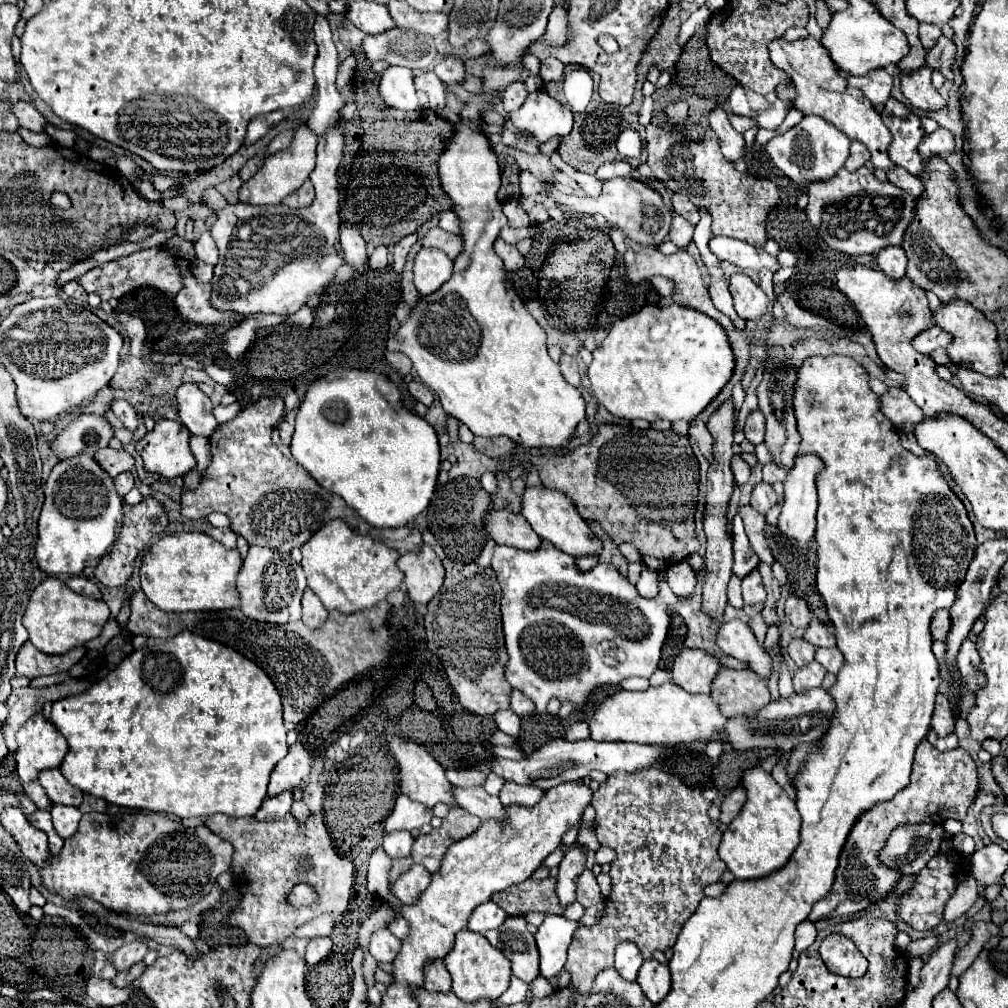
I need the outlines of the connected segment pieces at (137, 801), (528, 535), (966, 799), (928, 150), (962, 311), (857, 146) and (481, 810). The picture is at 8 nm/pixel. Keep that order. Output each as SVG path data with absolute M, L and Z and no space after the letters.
M180 632L178 636L168 638L168 640L148 638L144 648L138 648L130 656L126 656L122 660L122 664L118 664L106 678L102 678L100 682L90 686L86 692L68 696L64 700L56 700L52 706L50 720L62 732L62 736L66 738L66 742L70 746L70 752L64 756L64 762L60 764L60 772L72 786L80 788L86 794L102 798L106 802L118 804L118 806L166 812L166 814L178 816L178 818L210 816L216 812L232 816L232 818L254 816L266 798L270 772L288 752L286 728L282 722L282 700L280 700L276 686L272 686L272 680L264 674L264 670L260 670L254 662L250 662L236 650L232 650L224 644L216 644L214 640L196 636L192 632Z
M490 510L484 526L496 544L506 544L520 550L536 550L540 546L540 536L520 514L512 514L508 510Z
M928 740L920 742L914 758L910 786L900 790L894 800L876 804L872 810L860 816L840 854L840 866L836 870L834 886L828 896L814 904L808 920L818 922L822 918L848 918L882 900L900 882L900 874L886 868L878 858L878 850L888 838L888 834L900 824L942 824L948 818L962 822L966 818L968 806L976 796L976 790L978 770L976 762L966 750L956 748L940 752Z
M938 128L936 132L926 134L924 140L922 140L920 146L918 146L918 152L920 152L920 156L922 156L924 162L926 162L928 158L932 158L932 154L944 158L944 156L948 156L952 150L954 150L954 136L952 136L952 132L946 130L946 128Z
M952 300L948 304L940 304L940 308L936 308L932 312L932 320L938 328L942 328L944 332L952 334L952 344L946 348L946 354L950 356L950 360L956 360L960 366L972 368L984 376L1000 376L1004 370L1004 360L1000 356L1000 346L996 342L996 326L980 312L976 310L972 304L964 302L964 300Z
M852 142L850 158L848 158L848 162L846 162L846 170L848 170L848 172L856 172L856 170L862 168L868 160L870 160L868 148L866 148L862 142Z
M452 786L452 794L460 808L464 808L470 814L480 816L482 820L488 820L488 818L504 820L502 802L498 800L498 796L490 796L484 788L480 788L480 786L474 786L474 788Z

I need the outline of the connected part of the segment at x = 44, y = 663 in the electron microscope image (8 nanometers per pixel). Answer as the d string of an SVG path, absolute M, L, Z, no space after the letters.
M26 642L16 656L16 676L36 678L36 676L66 672L84 656L84 652L86 648L74 648L60 656L48 656L38 652L30 642Z

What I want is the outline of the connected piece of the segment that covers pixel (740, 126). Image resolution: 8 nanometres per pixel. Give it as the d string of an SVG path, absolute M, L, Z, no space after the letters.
M730 114L730 124L732 124L732 128L734 128L736 132L740 132L740 134L744 134L748 128L758 128L758 124L756 124L754 120L744 118L744 116L736 116L736 114Z

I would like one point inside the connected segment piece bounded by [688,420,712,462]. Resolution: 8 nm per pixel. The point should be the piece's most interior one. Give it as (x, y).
(698, 431)

